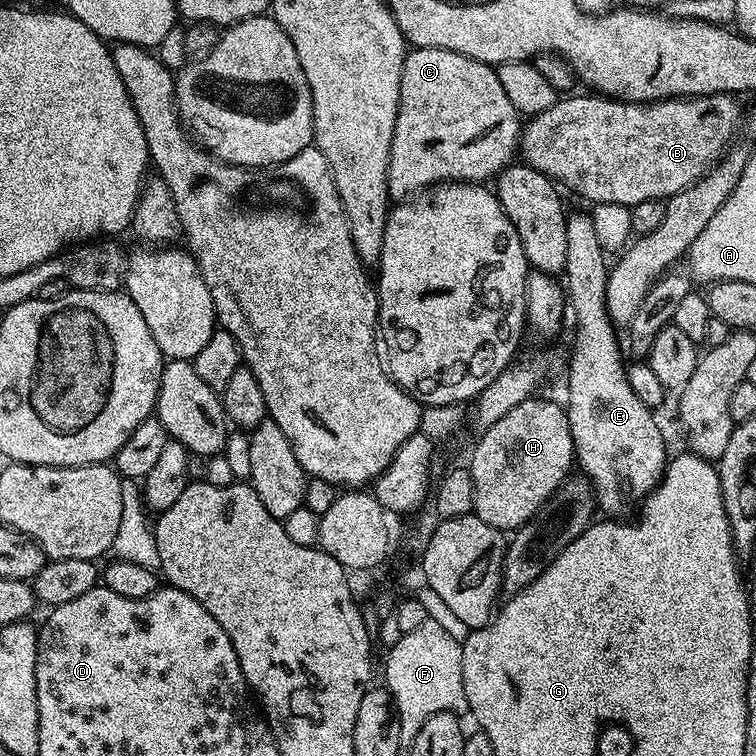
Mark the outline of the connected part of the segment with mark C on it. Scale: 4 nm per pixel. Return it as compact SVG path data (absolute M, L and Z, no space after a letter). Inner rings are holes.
M412 48L402 66L388 195L404 202L445 182L491 181L513 163L521 131L522 117L503 92L493 65L441 48ZM487 132L492 136L484 136Z

